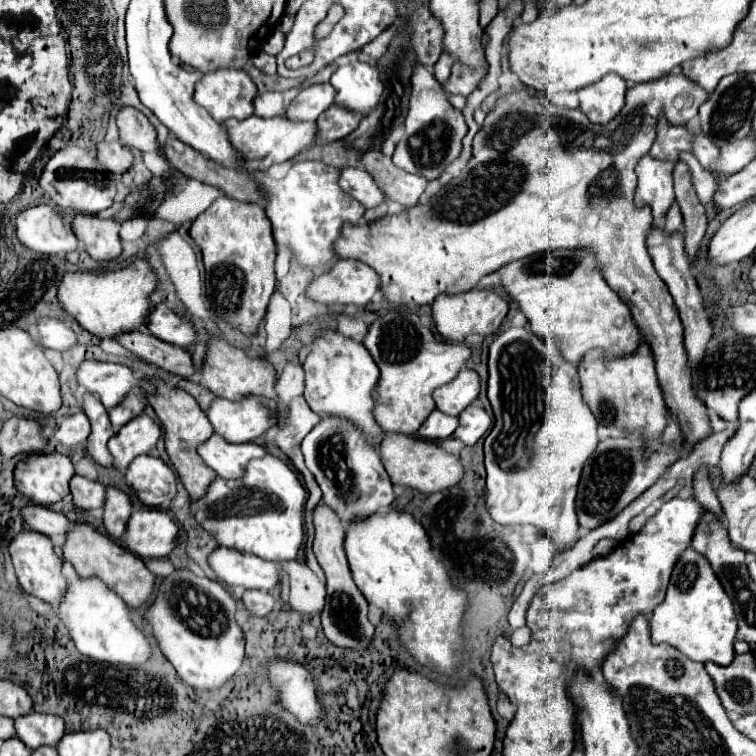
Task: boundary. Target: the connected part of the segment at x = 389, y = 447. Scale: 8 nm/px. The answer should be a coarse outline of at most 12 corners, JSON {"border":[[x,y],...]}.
{"border":[[384,435],[392,483],[422,493],[464,477],[458,455],[414,435]]}

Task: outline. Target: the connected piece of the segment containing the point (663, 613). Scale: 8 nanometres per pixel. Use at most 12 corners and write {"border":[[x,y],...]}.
{"border":[[688,547],[652,643],[730,665],[736,615],[706,557]]}

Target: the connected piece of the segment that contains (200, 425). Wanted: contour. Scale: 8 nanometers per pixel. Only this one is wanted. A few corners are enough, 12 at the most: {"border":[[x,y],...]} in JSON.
{"border":[[150,377],[146,395],[164,425],[166,453],[190,501],[216,473],[198,445],[214,433],[192,395]]}

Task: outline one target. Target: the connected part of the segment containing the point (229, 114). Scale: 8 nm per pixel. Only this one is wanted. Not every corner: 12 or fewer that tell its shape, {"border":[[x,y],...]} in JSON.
{"border":[[242,69],[196,83],[194,101],[214,121],[252,115],[256,85]]}

